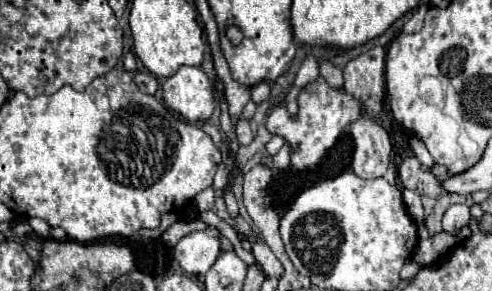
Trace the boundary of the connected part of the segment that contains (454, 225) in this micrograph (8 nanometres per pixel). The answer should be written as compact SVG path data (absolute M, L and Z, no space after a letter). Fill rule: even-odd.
M451 205L443 215L443 231L457 235L461 227L465 227L469 221L471 221L471 215L467 205Z

